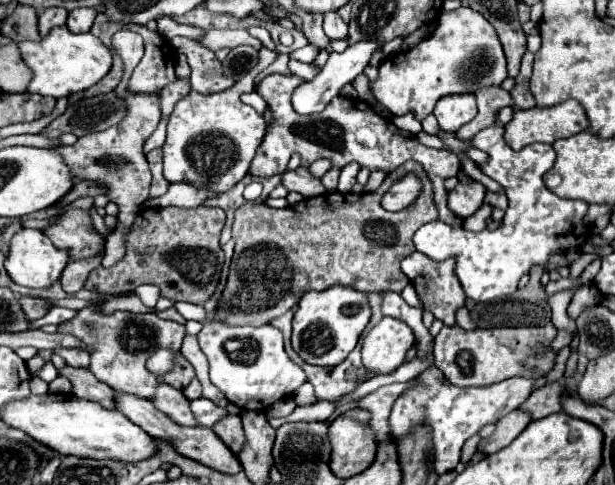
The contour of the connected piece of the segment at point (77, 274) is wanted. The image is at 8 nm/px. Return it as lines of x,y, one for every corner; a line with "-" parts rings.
100,253
94,257
85,258
85,260
71,260
71,262
65,266
63,274
61,274
63,290
69,292
69,294
81,290
85,278
89,276
89,272
101,265
103,257
104,254

